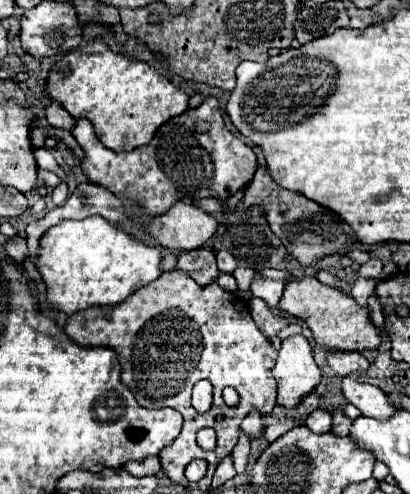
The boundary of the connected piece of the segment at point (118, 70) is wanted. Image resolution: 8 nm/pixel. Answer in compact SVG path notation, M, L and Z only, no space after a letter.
M99 36L89 40L83 48L71 50L51 68L47 78L47 94L57 102L61 102L73 118L89 118L101 142L111 150L133 150L137 146L149 144L155 130L163 122L183 114L189 108L189 96L185 94L183 88L179 88L169 78L165 78L149 62L111 50Z

